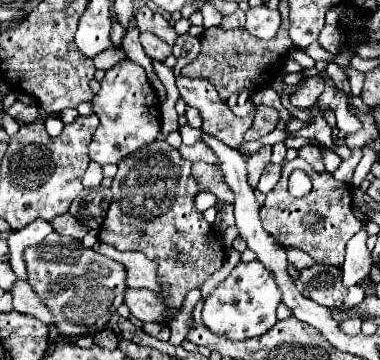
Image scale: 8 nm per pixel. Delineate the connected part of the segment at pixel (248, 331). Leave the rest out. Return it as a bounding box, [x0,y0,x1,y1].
[203,261,281,341]

